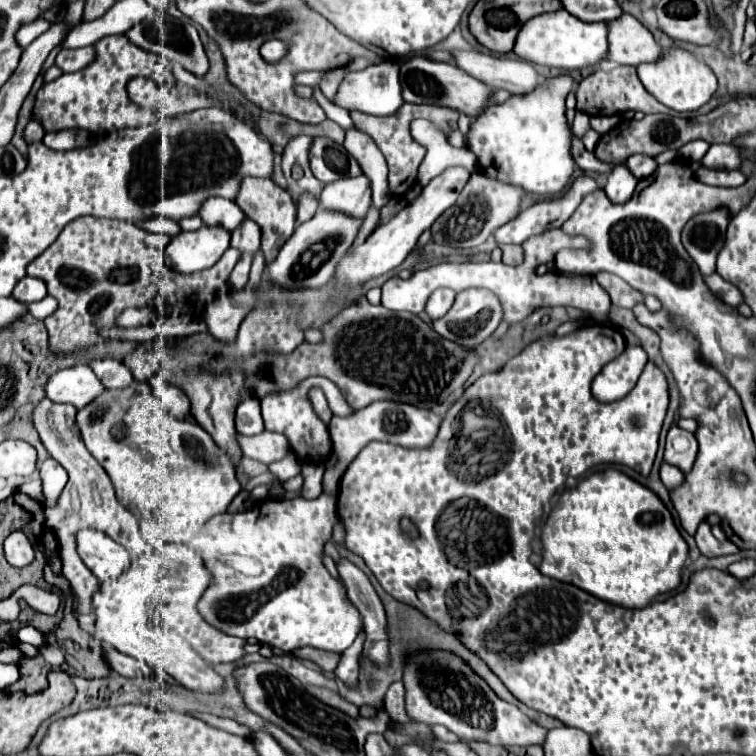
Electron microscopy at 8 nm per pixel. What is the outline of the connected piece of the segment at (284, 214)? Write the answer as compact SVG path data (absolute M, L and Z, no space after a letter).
M243 179L237 201L235 201L243 213L253 219L259 227L261 227L261 249L265 253L265 261L273 261L279 253L279 249L283 247L283 243L293 235L295 231L295 223L297 223L297 205L293 201L293 197L281 189L279 185L275 185L271 179Z

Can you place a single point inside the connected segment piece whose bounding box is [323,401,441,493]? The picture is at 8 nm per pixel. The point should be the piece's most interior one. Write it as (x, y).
(398, 423)

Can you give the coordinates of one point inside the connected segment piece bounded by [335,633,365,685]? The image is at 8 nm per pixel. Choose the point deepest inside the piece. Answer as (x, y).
(348, 666)

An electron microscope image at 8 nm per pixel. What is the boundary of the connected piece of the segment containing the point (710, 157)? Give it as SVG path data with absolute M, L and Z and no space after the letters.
M711 145L701 165L709 169L739 169L741 161L741 149L733 145Z

